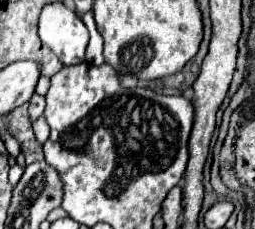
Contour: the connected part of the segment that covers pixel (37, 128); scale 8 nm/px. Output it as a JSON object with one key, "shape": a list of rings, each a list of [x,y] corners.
{"shape":[[[43,117],[33,123],[33,131],[35,131],[35,137],[37,137],[37,141],[39,141],[41,145],[45,143],[45,139],[49,139],[49,125],[45,123]]]}

